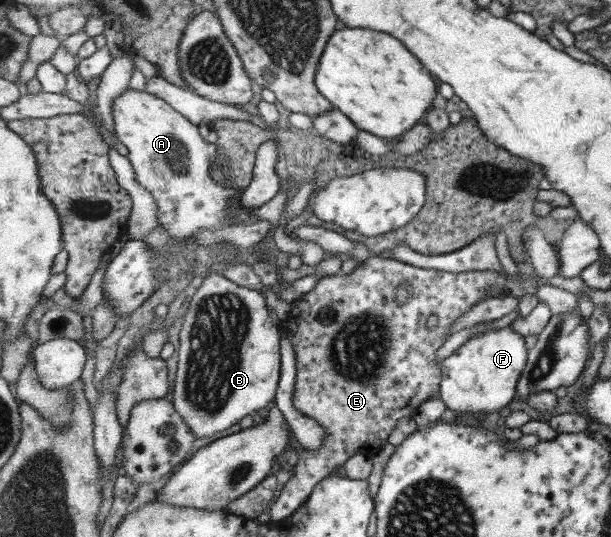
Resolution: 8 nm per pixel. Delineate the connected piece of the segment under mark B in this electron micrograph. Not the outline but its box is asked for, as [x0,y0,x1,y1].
[172,272,282,438]

